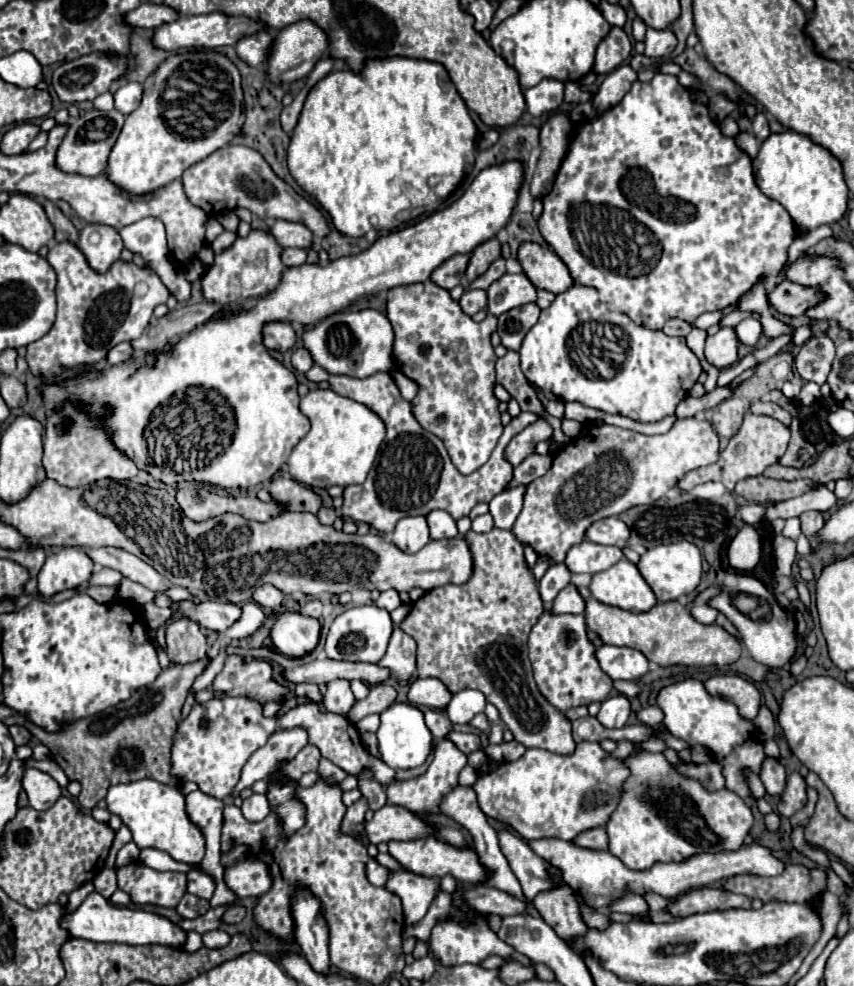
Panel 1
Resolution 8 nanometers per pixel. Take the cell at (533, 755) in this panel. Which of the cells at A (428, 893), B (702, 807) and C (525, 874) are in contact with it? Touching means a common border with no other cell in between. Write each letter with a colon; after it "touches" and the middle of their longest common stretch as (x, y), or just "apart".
A: apart
B: touches (620, 790)
C: touches (518, 834)

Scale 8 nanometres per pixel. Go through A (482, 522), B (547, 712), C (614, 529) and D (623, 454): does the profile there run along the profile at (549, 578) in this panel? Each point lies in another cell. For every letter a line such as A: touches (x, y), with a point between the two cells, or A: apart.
A: apart
B: touches (540, 595)
C: apart
D: touches (556, 563)

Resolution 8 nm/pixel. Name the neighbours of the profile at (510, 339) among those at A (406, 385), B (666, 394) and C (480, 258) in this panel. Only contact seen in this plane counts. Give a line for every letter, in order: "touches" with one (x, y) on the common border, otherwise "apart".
A: apart
B: touches (529, 329)
C: apart

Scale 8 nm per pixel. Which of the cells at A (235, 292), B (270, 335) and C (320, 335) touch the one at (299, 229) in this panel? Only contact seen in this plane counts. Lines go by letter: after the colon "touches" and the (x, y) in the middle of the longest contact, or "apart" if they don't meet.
A: touches (275, 239)
B: apart
C: apart

